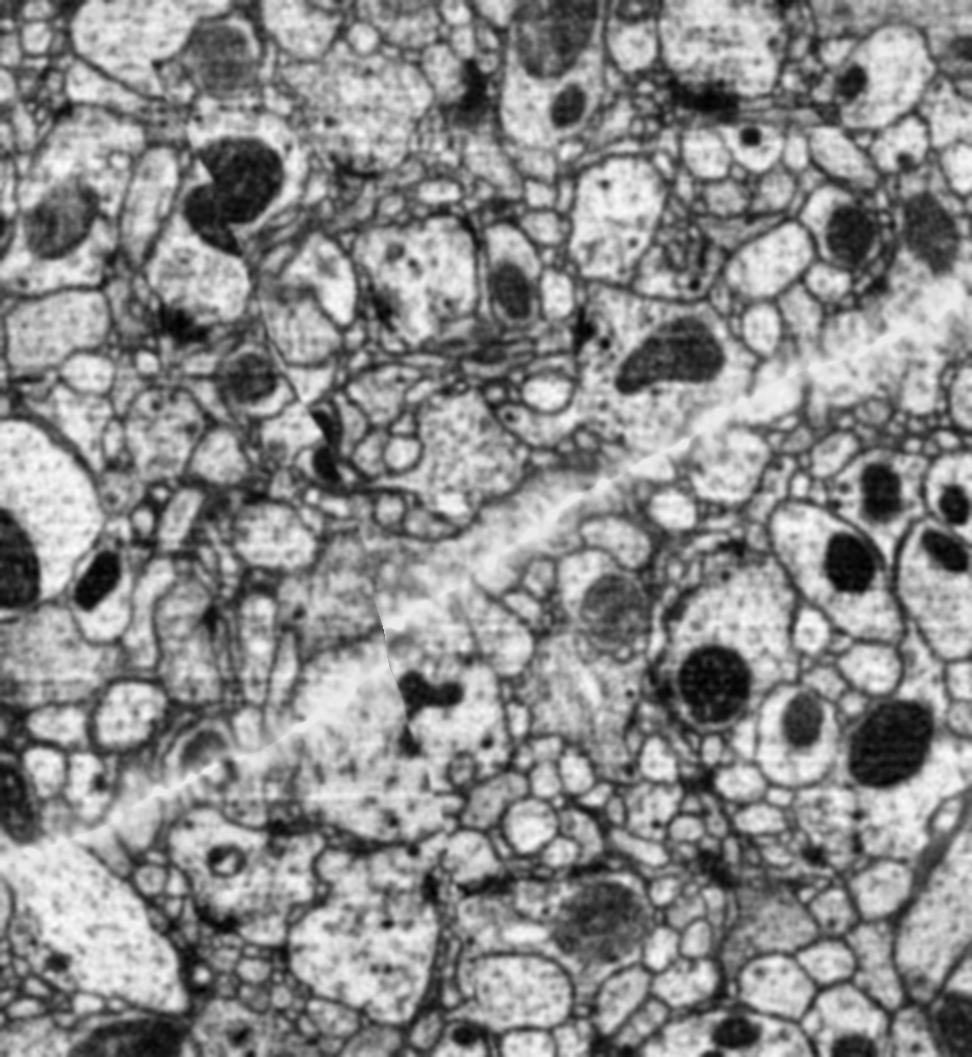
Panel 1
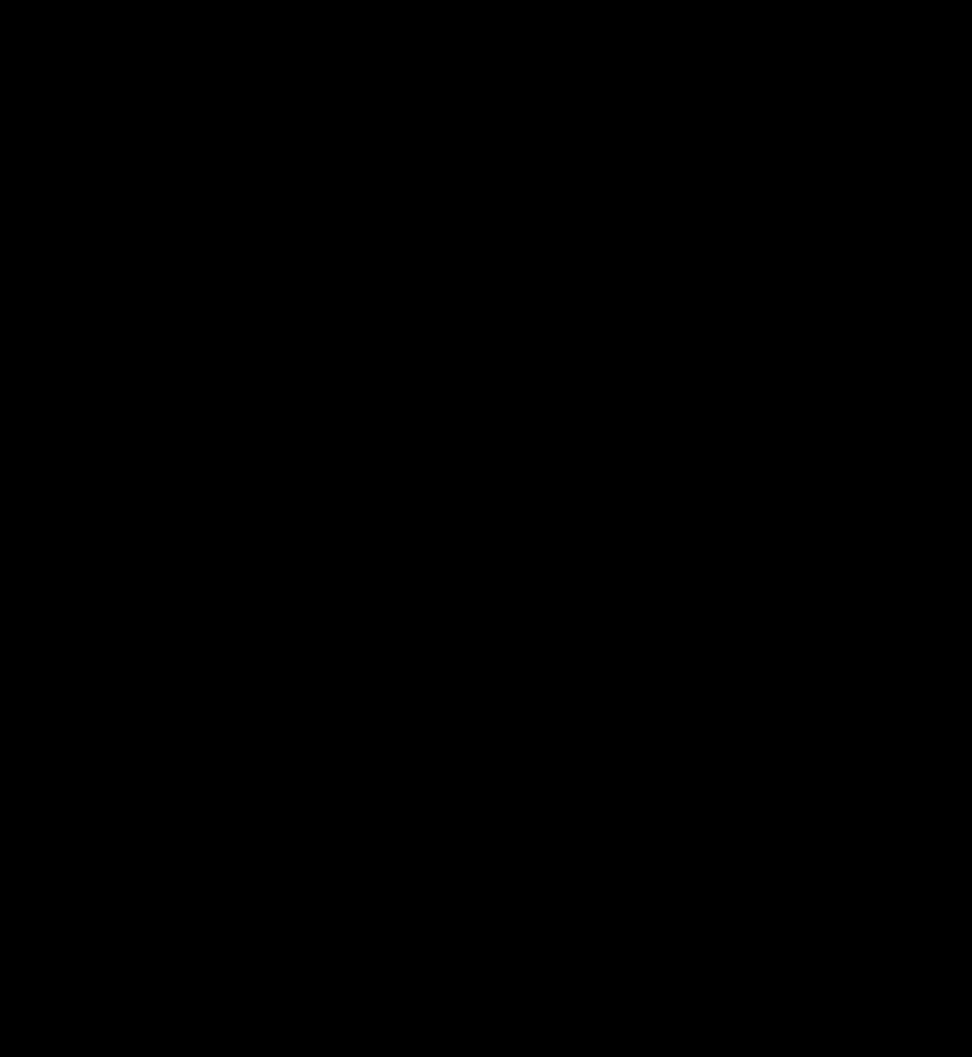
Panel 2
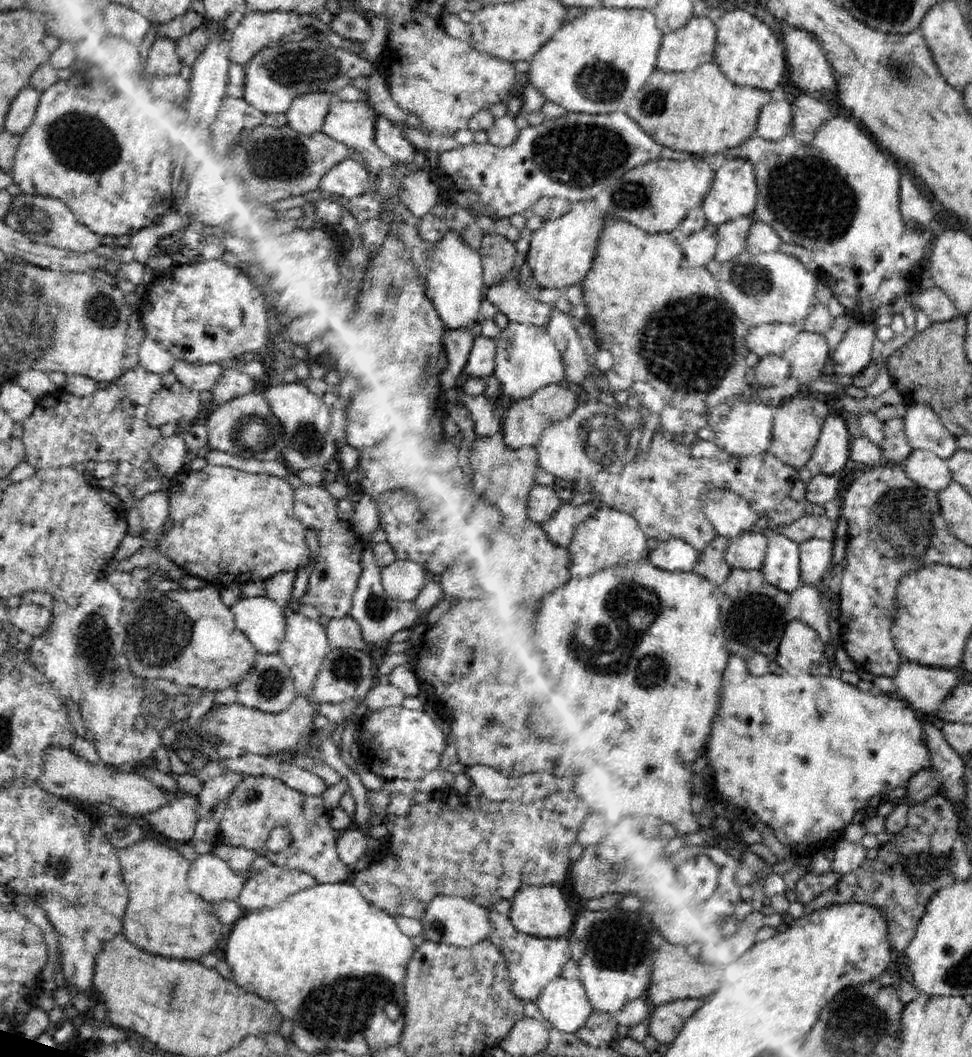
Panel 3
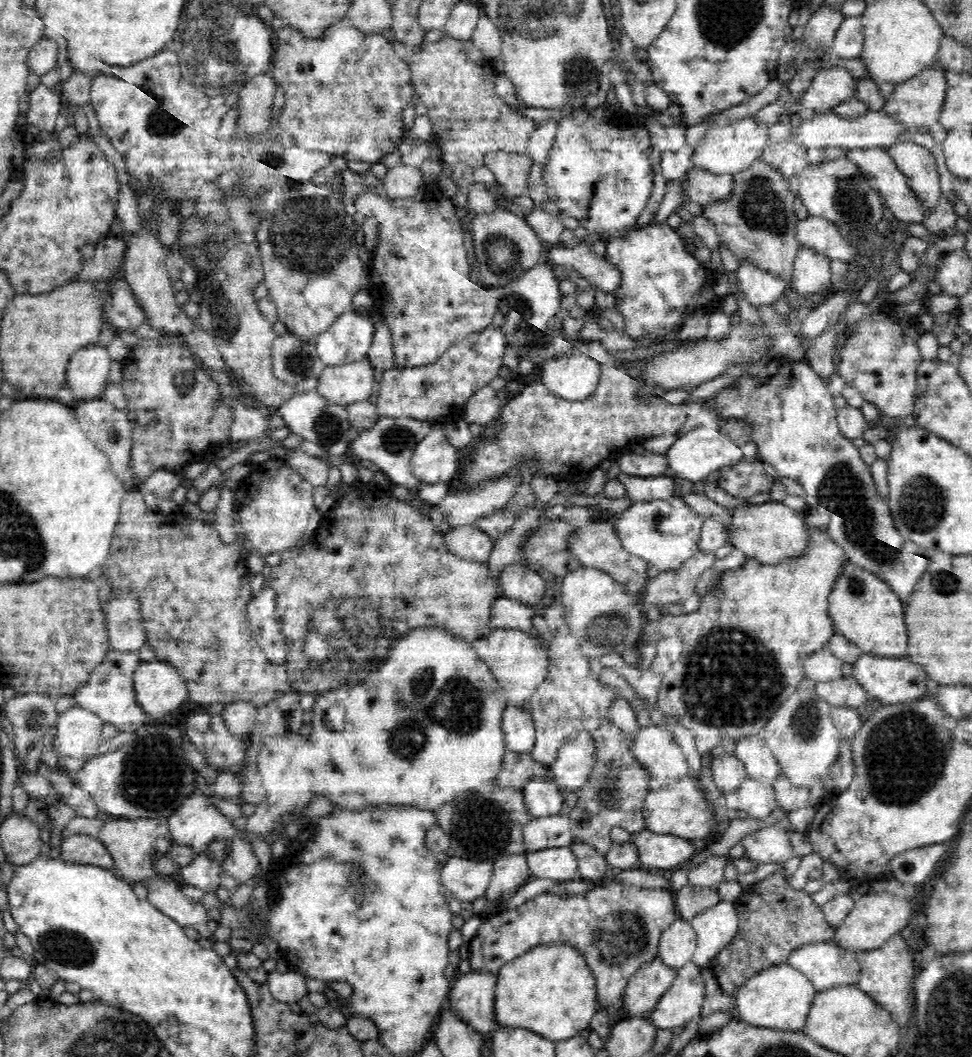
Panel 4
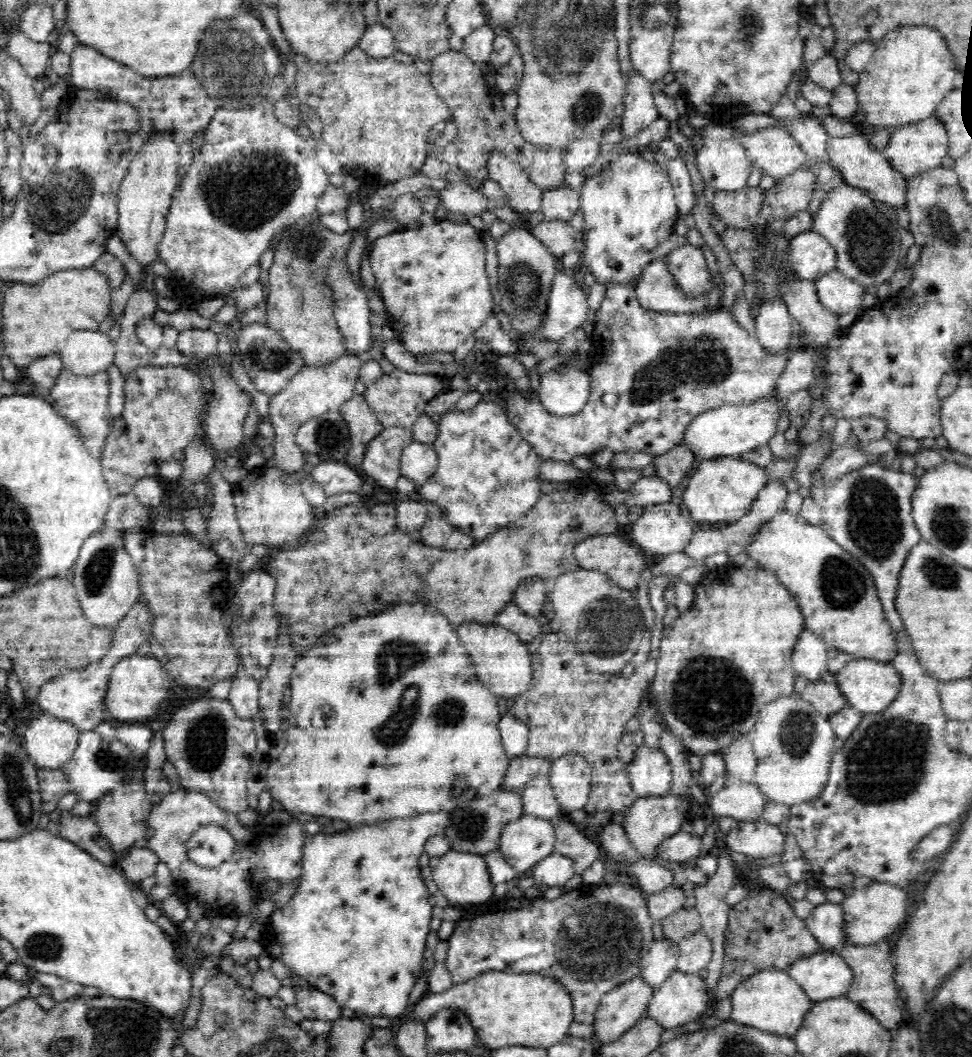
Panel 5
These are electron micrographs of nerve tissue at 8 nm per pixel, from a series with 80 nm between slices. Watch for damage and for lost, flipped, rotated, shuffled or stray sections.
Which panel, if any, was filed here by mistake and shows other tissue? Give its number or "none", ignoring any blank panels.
none

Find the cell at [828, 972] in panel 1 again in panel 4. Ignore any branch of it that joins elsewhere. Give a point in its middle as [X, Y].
[826, 965]

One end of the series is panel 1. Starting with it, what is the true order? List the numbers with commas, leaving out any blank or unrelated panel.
1, 5, 3, 4

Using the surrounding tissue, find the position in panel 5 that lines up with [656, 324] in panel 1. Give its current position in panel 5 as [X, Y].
[671, 336]

